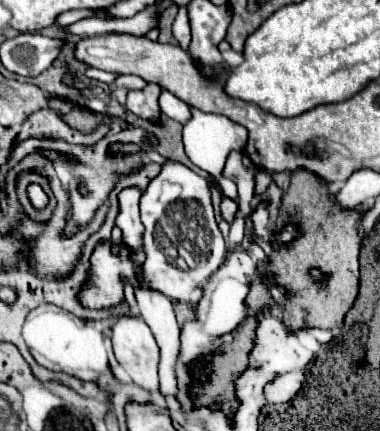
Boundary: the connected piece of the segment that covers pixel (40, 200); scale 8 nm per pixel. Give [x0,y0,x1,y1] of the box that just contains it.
[28,185,48,209]

